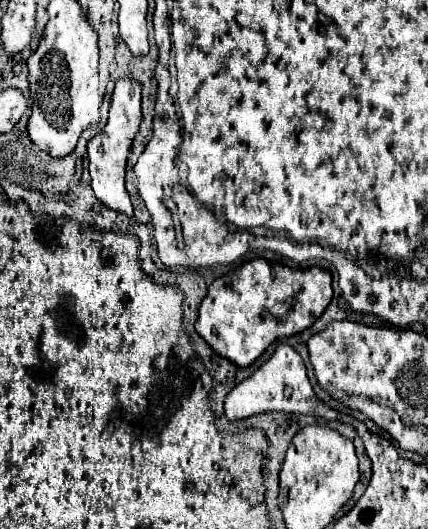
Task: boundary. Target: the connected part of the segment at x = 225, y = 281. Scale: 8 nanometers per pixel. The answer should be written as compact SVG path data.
M267 259L247 261L237 271L231 271L211 283L205 299L199 305L195 331L211 345L211 349L215 349L217 355L233 361L239 367L249 367L273 341L309 329L315 319L323 315L333 297L331 281L331 275L319 267L291 269Z

